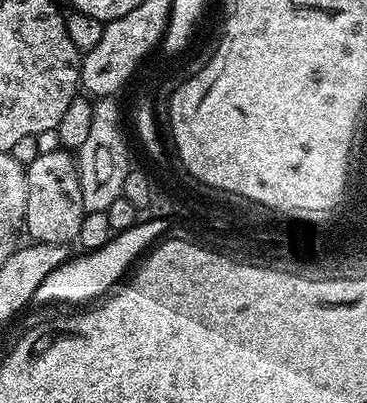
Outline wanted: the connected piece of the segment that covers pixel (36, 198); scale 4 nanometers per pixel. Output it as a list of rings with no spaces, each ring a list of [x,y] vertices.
[[[56,149],[57,151],[42,150],[40,155],[35,157],[26,170],[26,215],[24,230],[28,233],[29,239],[38,243],[59,243],[69,245],[74,242],[81,228],[81,222],[86,217],[86,209],[83,205],[83,193],[79,189],[79,173],[77,172],[76,158],[68,150]]]

